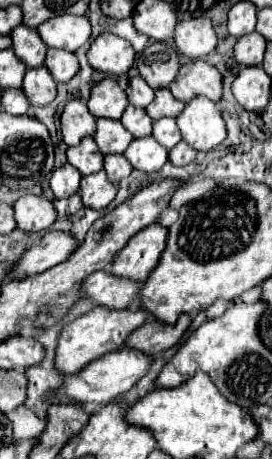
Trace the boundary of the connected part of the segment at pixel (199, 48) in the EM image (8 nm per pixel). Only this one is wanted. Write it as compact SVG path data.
M189 19L189 21L177 23L173 41L181 55L189 59L201 59L215 49L217 35L211 27L211 21Z

